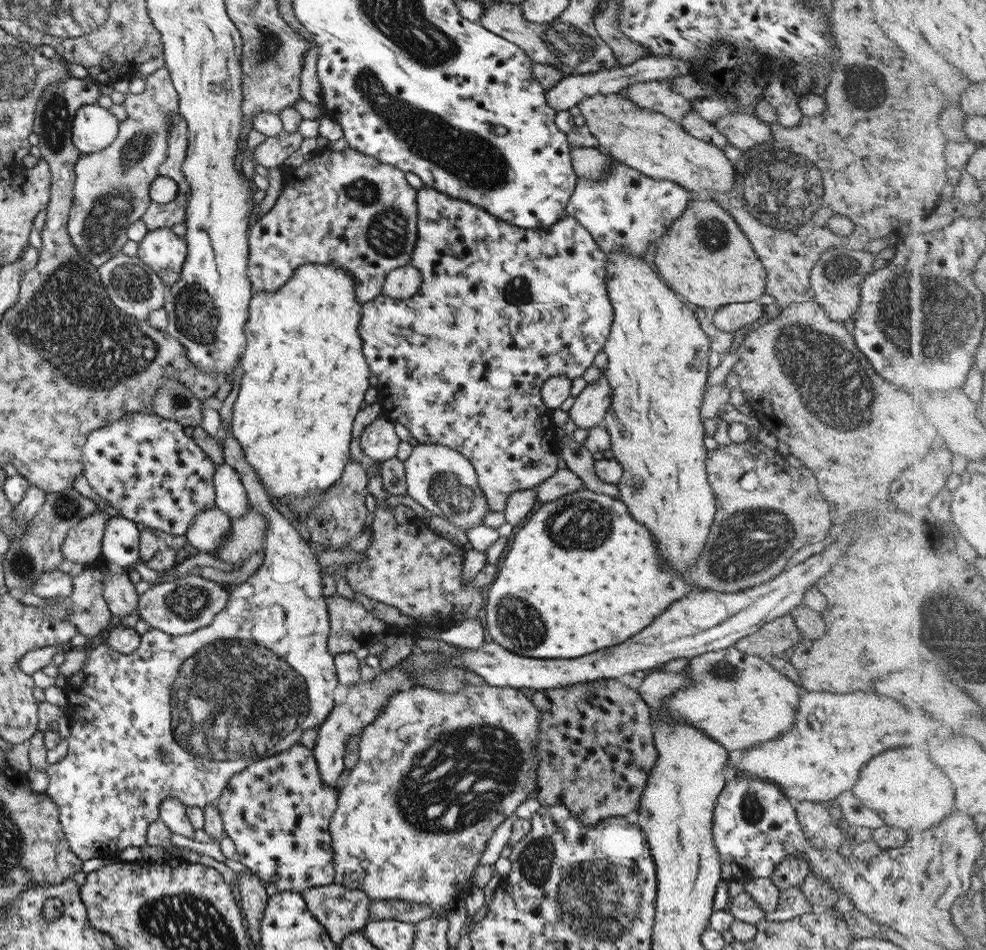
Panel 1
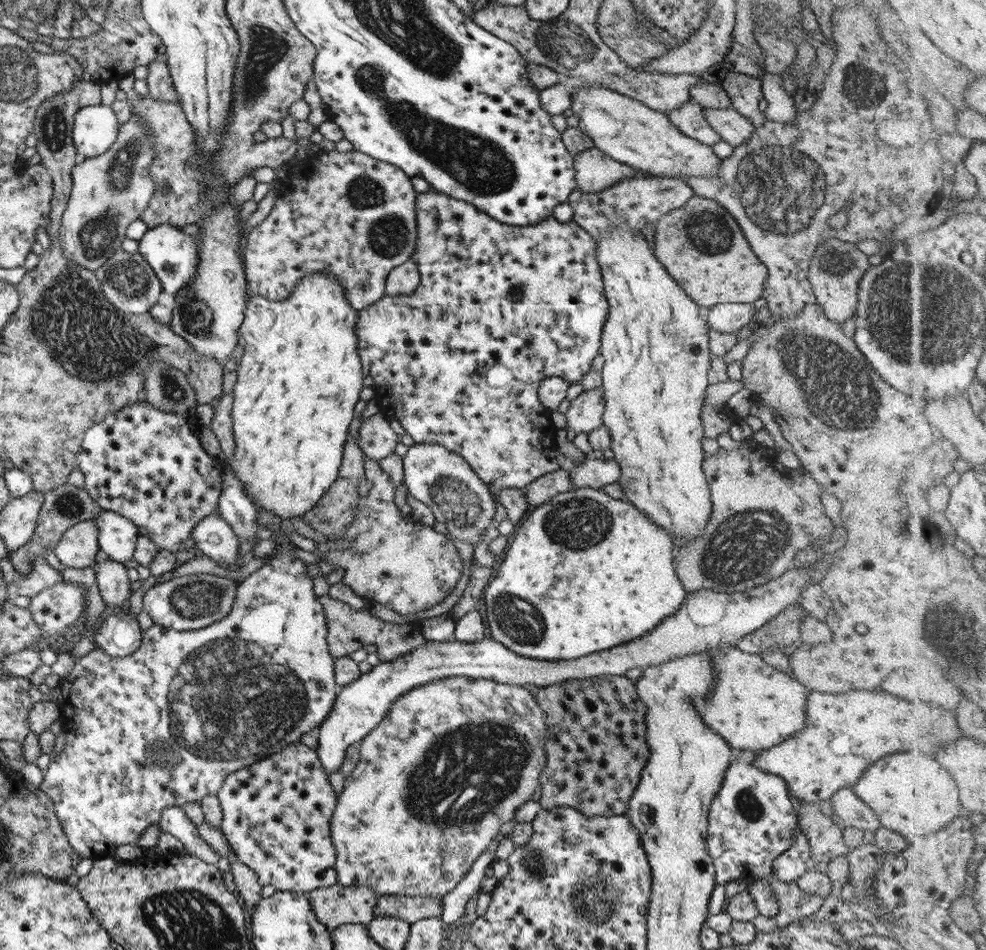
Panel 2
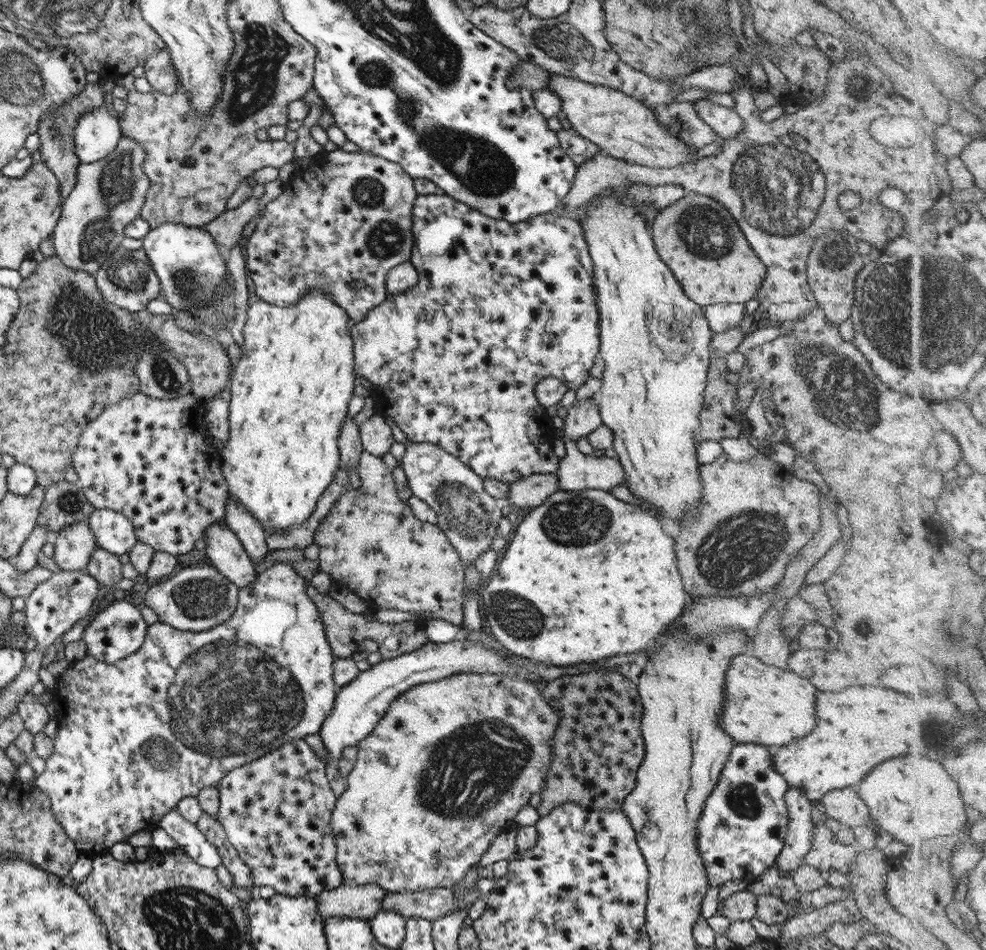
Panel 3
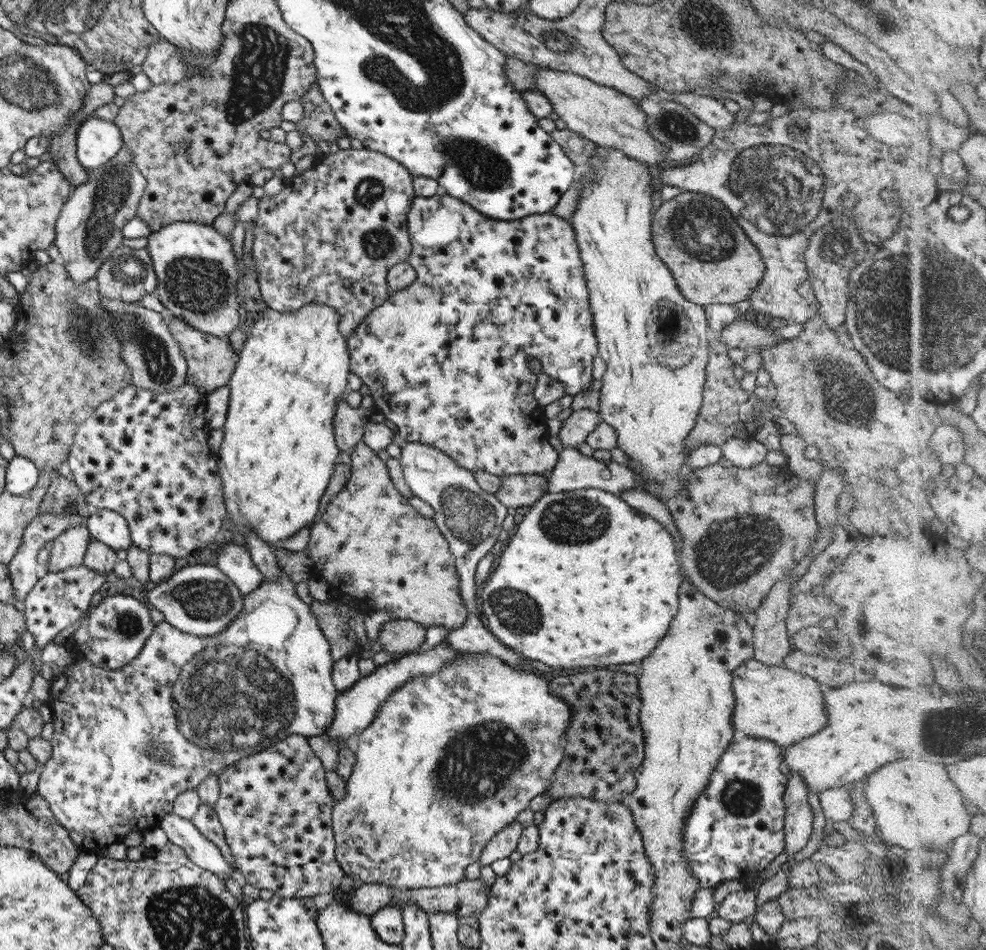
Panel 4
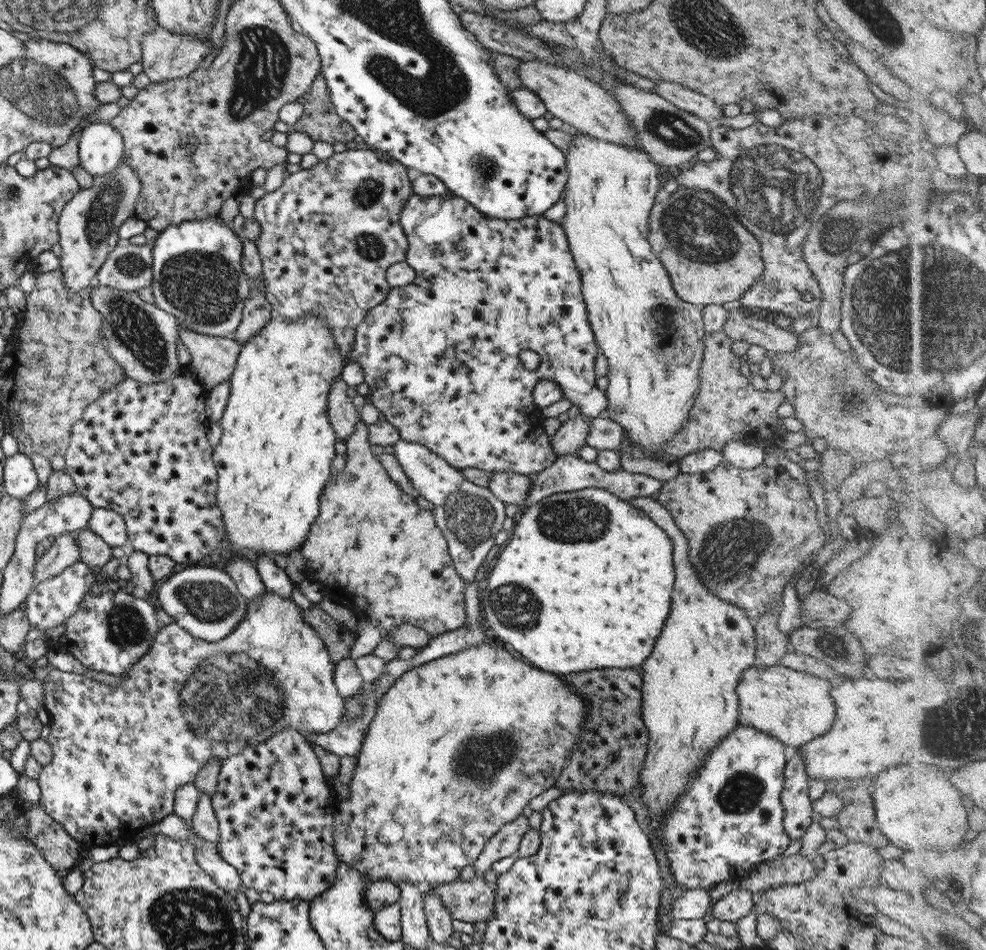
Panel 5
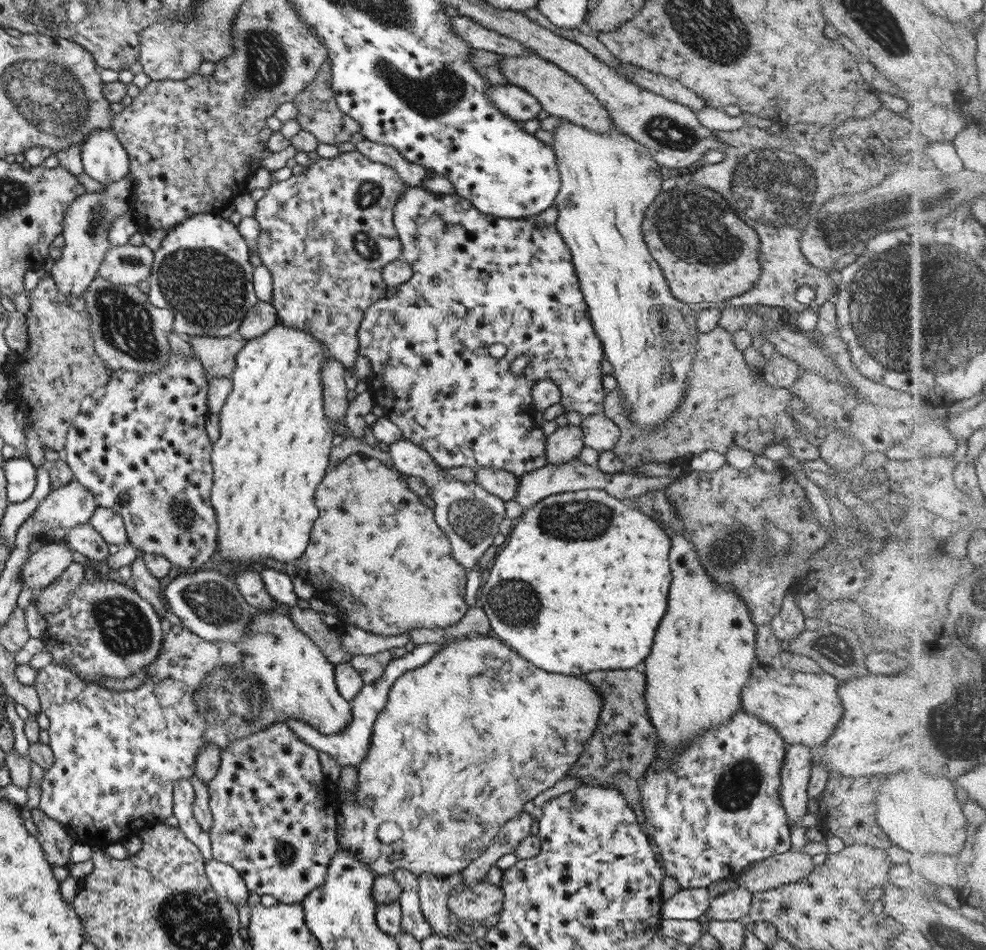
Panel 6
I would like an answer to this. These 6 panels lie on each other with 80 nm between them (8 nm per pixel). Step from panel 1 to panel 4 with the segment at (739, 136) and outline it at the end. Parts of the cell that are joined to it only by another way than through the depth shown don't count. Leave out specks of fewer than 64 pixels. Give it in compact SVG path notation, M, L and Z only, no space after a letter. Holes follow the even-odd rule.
M673 92L673 96L673 102L684 106L714 130L725 130L734 124L734 114L723 107L721 100L697 95L695 92Z

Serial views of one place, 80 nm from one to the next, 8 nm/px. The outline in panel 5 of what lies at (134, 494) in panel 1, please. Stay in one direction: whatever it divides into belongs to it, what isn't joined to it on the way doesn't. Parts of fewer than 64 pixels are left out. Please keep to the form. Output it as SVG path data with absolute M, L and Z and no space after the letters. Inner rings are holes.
M186 364L179 370L179 373L175 373L171 377L171 381L147 385L133 381L133 379L123 378L121 383L110 388L97 401L91 402L85 407L79 421L71 427L68 445L62 455L65 472L71 478L76 490L89 501L92 508L109 509L121 515L126 526L126 540L129 540L134 551L141 551L148 555L163 555L171 558L175 563L188 564L189 566L204 562L207 554L222 539L225 531L221 511L215 498L217 476L212 461L212 449L205 438L208 426L204 408L206 393L207 390L197 383L193 371L189 370Z

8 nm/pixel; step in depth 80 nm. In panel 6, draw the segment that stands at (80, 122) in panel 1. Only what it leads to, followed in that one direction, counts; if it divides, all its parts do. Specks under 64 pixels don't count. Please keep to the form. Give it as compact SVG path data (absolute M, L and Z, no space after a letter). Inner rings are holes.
M95 129L80 145L84 173L101 185L120 181L128 172L125 149L109 129Z

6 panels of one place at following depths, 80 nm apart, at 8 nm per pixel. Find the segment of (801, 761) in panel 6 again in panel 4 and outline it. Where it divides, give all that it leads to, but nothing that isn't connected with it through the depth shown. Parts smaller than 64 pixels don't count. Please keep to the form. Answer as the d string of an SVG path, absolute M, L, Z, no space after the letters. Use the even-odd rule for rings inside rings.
M790 772L786 787L782 794L785 815L783 820L783 833L785 848L788 856L799 852L809 840L811 833L812 812L807 803L809 790L802 778Z

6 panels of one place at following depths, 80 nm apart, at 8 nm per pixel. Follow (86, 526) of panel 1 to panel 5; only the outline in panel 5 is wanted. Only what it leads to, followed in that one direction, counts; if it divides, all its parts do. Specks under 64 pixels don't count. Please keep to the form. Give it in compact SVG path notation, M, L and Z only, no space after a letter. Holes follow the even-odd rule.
M75 533L56 535L47 551L36 557L34 564L35 584L47 577L59 574L64 568L79 561L80 552L76 543Z

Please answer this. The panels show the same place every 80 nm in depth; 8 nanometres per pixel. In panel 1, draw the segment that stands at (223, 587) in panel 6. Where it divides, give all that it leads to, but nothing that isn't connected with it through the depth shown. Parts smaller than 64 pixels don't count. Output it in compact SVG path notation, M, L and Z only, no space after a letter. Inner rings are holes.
M196 574L150 585L138 596L139 618L145 621L150 629L156 628L173 636L193 632L211 623L225 606L229 594L225 592L223 585Z

